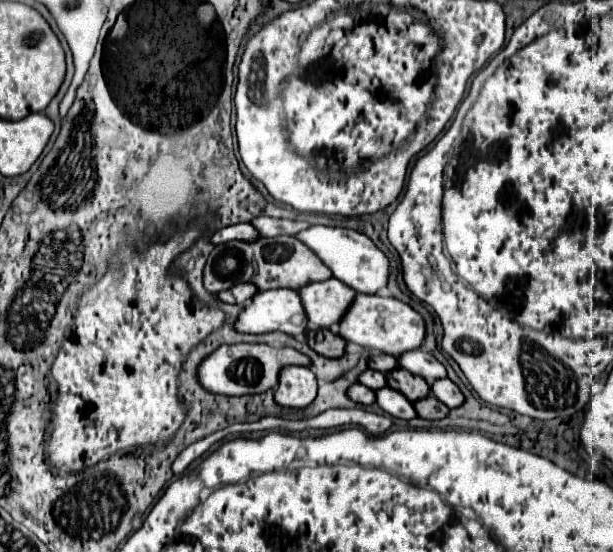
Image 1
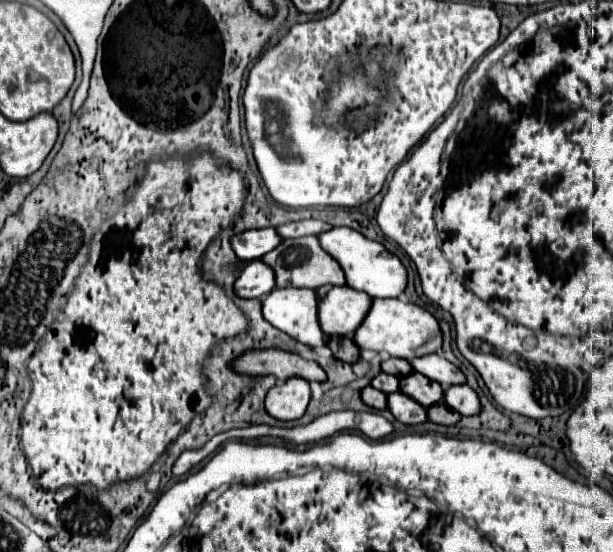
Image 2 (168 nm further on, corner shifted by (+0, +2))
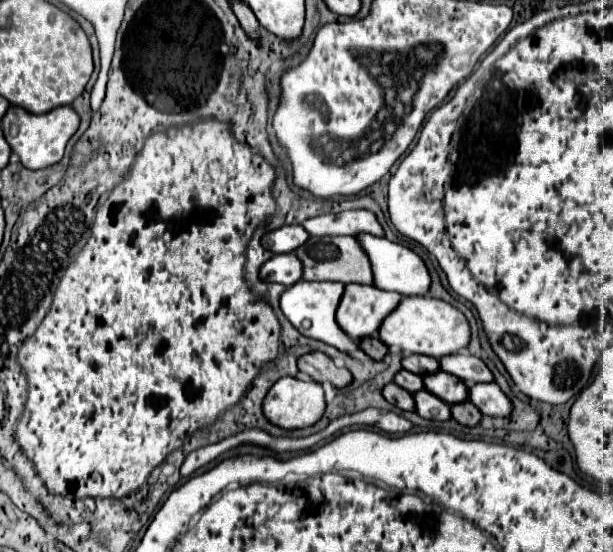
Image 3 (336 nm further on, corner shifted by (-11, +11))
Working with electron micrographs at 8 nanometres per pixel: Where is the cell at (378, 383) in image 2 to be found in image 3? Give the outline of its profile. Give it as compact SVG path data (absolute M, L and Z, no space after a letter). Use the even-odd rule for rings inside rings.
M404 369L394 377L394 383L400 385L402 389L410 391L410 393L418 393L420 389L424 389L422 377L420 377L420 375L414 375L414 373L410 373L410 371L404 371Z

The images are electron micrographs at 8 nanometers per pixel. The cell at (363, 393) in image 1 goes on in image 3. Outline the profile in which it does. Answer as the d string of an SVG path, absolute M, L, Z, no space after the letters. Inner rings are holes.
M390 383L390 385L384 387L382 393L384 393L384 399L388 403L396 405L398 409L402 409L402 411L414 411L414 397L406 389L400 389L394 383Z

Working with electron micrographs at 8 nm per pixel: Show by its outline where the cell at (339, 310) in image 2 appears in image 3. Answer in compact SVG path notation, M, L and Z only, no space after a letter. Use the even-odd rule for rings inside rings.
M348 285L340 301L336 321L354 341L360 341L360 337L374 337L382 321L400 301L400 293L382 291L372 285Z

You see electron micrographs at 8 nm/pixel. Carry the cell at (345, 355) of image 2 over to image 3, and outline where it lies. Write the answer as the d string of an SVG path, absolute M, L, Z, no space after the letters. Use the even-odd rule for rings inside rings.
M366 337L366 339L362 339L362 341L360 341L360 347L362 347L362 351L364 351L368 357L372 357L372 359L376 359L376 361L382 361L384 355L388 353L388 347L386 347L382 341L378 341L376 337Z

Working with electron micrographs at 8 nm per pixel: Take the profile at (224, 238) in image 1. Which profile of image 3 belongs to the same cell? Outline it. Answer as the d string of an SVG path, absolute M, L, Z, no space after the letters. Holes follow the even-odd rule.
M286 225L280 227L272 233L268 233L264 237L264 247L268 247L272 253L292 253L296 251L300 245L304 245L304 241L310 235L306 233L306 229L302 225Z

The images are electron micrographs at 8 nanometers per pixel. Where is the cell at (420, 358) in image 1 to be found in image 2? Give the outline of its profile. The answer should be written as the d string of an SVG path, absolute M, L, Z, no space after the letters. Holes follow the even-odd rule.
M429 354L429 356L421 356L421 358L413 358L411 366L415 372L421 372L429 380L439 382L443 388L465 382L465 376L459 372L459 368L453 366L451 362L447 362L441 354Z

